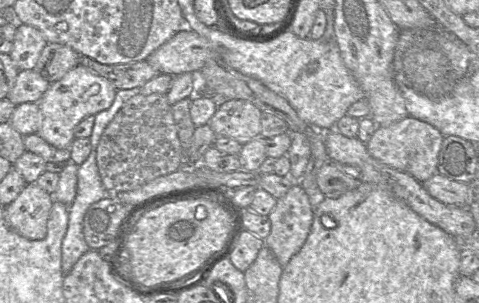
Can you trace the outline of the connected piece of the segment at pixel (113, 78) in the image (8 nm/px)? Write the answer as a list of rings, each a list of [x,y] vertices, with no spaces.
[[[81,56],[78,65],[83,65],[95,74],[109,80],[116,90],[141,87],[159,74],[147,60],[125,64],[102,64],[86,56]]]

